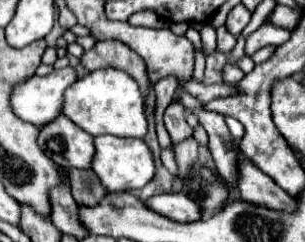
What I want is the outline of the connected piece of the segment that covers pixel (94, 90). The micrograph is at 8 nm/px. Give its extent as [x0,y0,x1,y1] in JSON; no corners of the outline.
[63,68,147,138]

